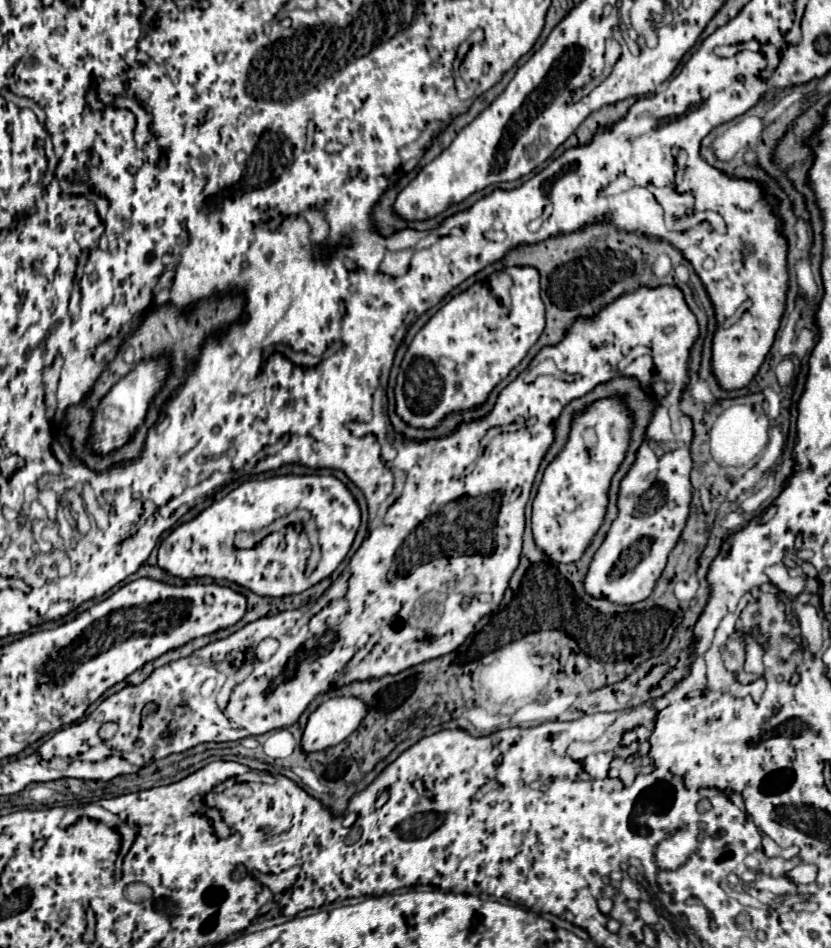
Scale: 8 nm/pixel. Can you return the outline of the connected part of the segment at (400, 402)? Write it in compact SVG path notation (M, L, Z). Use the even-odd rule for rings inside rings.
M512 266L510 274L514 278L514 286L510 290L512 298L510 308L504 308L502 304L496 302L492 292L488 292L486 282L476 282L474 286L470 286L468 290L456 294L450 302L446 302L414 336L412 344L404 354L396 384L396 410L410 426L432 428L438 426L438 422L448 412L472 408L484 402L490 390L502 378L508 376L508 372L526 356L528 348L540 338L544 330L544 302L540 300L540 274L532 266ZM440 356L448 356L448 360L452 360L456 368L446 370L440 364Z

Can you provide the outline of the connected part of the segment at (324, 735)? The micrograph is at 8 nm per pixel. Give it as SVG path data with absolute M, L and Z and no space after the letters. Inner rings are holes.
M336 696L322 702L310 716L302 732L302 750L318 752L346 740L368 714L368 706L354 696Z

